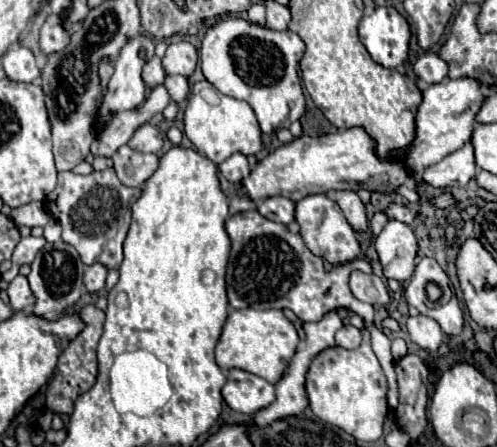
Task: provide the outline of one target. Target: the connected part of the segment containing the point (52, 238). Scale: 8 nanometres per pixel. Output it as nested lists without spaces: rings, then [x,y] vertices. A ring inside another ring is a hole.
[[[50,219],[50,223],[44,227],[44,239],[48,243],[56,243],[60,241],[60,235],[62,235],[62,227],[58,227],[58,221],[56,219]]]

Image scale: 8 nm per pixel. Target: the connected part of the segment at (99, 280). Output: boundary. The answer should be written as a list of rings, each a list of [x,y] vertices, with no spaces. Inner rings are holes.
[[[94,263],[94,265],[90,265],[90,269],[84,271],[84,285],[86,285],[88,293],[100,293],[104,289],[106,273],[108,273],[108,269],[102,267],[100,263]]]

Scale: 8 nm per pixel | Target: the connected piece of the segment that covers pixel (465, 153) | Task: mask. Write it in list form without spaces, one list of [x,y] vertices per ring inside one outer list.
[[[472,143],[426,167],[422,179],[430,187],[464,187],[476,173]]]

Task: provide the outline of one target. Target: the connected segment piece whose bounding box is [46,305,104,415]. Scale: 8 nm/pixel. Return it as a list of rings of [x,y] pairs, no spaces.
[[[86,305],[78,313],[80,321],[84,323],[84,329],[68,343],[68,347],[60,353],[56,371],[46,387],[46,407],[54,413],[70,415],[74,411],[76,399],[86,393],[94,383],[98,375],[98,359],[96,359],[96,345],[102,337],[102,325],[104,325],[104,311],[96,309],[94,305]]]

